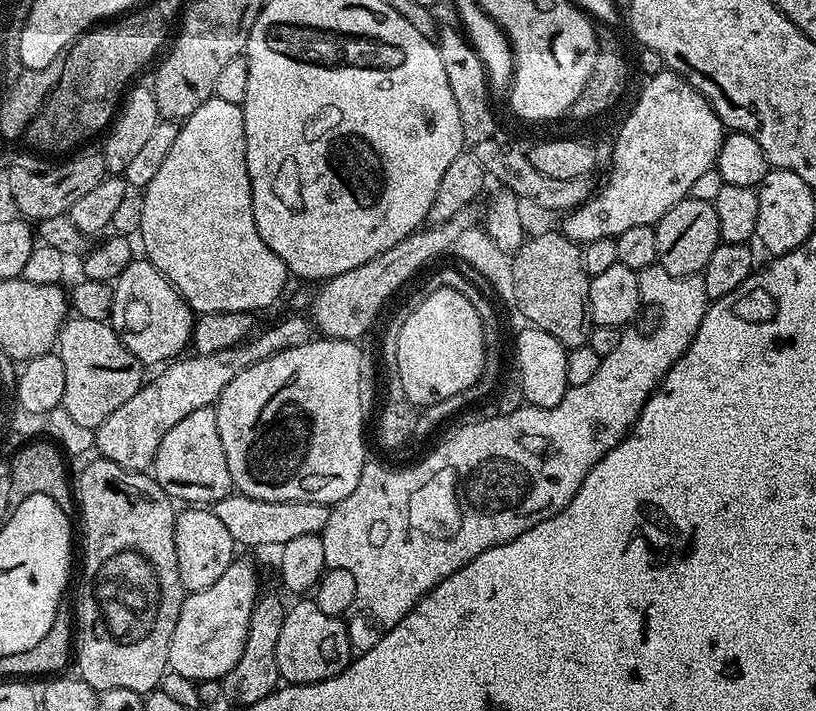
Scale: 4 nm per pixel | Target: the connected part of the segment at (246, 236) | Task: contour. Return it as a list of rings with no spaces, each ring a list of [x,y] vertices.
[[[218,99],[207,100],[194,110],[179,125],[180,133],[174,138],[174,146],[170,146],[170,154],[166,154],[158,174],[150,178],[147,188],[143,189],[144,205],[142,206],[142,226],[138,233],[138,240],[144,243],[143,255],[156,269],[167,278],[180,291],[181,298],[192,307],[193,313],[201,312],[251,312],[259,313],[259,308],[268,308],[284,292],[284,287],[290,281],[290,273],[282,258],[274,254],[262,242],[262,234],[258,234],[258,226],[254,222],[254,210],[252,209],[252,183],[246,166],[246,134],[244,133],[244,109],[234,102],[222,102]]]

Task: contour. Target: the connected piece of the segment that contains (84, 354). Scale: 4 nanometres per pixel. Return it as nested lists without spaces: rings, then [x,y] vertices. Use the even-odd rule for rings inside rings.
[[[81,316],[65,319],[58,337],[58,355],[62,358],[62,366],[66,366],[66,394],[62,406],[66,414],[70,414],[74,422],[78,422],[78,426],[93,430],[99,428],[102,422],[106,422],[106,418],[110,418],[110,414],[114,414],[114,410],[118,410],[118,406],[122,406],[122,402],[134,398],[134,394],[146,380],[145,365],[123,344],[111,323],[102,320],[90,322],[90,318]]]

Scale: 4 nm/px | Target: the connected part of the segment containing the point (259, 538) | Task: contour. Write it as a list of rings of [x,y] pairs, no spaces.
[[[230,494],[214,505],[216,517],[230,530],[230,538],[237,546],[268,548],[279,546],[302,534],[323,533],[328,521],[329,505],[318,502],[262,502],[258,498]]]

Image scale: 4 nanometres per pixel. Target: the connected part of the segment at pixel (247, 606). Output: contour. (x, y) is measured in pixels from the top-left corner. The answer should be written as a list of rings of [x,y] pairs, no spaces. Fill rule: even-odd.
[[[233,559],[232,565],[206,590],[188,592],[178,614],[178,626],[170,638],[169,669],[197,682],[219,681],[242,658],[252,611],[262,589],[248,560]]]

